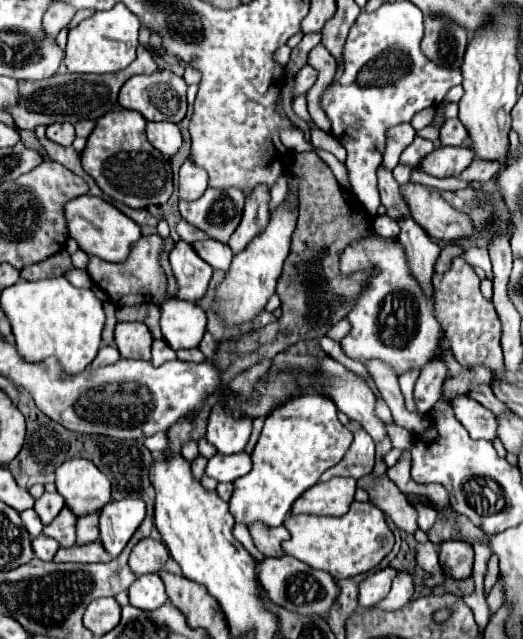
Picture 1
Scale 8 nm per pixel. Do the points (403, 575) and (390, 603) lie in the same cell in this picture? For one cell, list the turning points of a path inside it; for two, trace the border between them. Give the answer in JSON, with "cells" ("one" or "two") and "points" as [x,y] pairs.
{"cells":"one","points":[[401,590]]}

